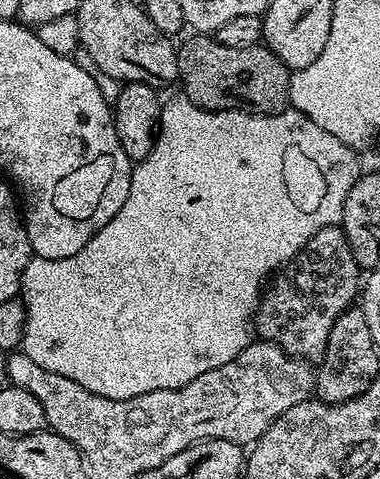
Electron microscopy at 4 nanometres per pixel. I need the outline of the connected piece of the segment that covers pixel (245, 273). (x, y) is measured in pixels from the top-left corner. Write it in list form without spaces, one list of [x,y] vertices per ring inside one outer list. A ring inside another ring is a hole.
[[[185,97],[170,100],[167,98],[162,105],[162,115],[158,118],[158,135],[154,139],[152,153],[148,153],[148,157],[137,160],[133,164],[130,173],[130,184],[128,185],[128,197],[124,197],[124,205],[120,205],[120,213],[116,213],[116,217],[112,217],[112,221],[108,221],[108,225],[104,225],[104,229],[100,229],[92,237],[92,241],[88,241],[88,245],[84,245],[84,249],[80,249],[80,253],[63,259],[32,257],[28,261],[28,265],[22,274],[22,290],[20,292],[20,298],[26,305],[26,324],[22,330],[20,350],[28,357],[32,357],[32,361],[36,361],[36,365],[48,369],[48,373],[60,373],[60,377],[68,377],[72,381],[76,381],[76,385],[84,385],[84,389],[88,389],[100,397],[112,397],[113,399],[131,399],[160,389],[183,387],[188,385],[188,381],[196,381],[196,377],[200,377],[200,373],[208,373],[208,369],[220,369],[220,365],[228,365],[228,361],[235,359],[252,342],[254,312],[258,309],[258,301],[267,280],[283,264],[291,262],[295,253],[299,252],[303,245],[315,236],[320,229],[337,226],[341,222],[344,198],[362,173],[357,155],[359,154],[355,151],[355,148],[344,145],[338,137],[332,136],[332,133],[328,133],[326,129],[321,129],[320,125],[317,125],[311,118],[304,116],[293,107],[288,107],[279,114],[254,115],[247,111],[205,111],[203,107],[198,107]]]

